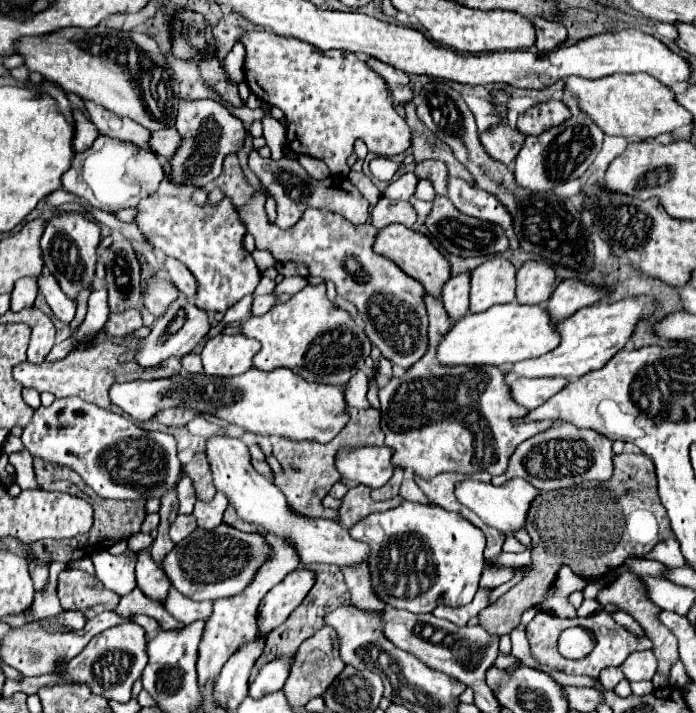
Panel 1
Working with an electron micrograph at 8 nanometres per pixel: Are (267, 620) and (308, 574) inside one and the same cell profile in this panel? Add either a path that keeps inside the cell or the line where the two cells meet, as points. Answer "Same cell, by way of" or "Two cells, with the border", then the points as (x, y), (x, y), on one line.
Same cell, by way of (269, 610), (287, 590)

